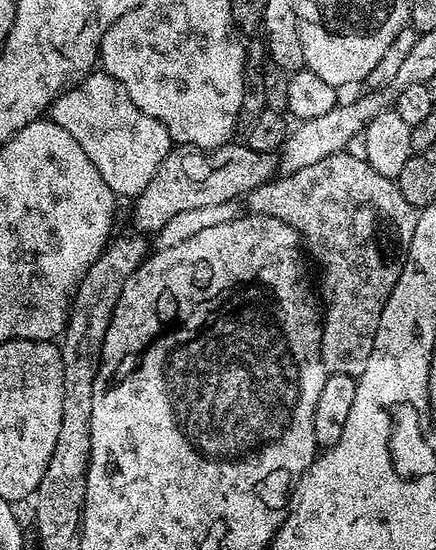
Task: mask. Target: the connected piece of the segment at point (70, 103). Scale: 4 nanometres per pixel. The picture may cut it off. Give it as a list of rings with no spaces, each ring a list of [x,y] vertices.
[[[93,71],[75,85],[59,93],[50,106],[50,120],[58,123],[58,127],[70,131],[74,139],[78,139],[78,147],[82,147],[82,151],[90,155],[90,163],[98,167],[102,179],[106,179],[106,187],[110,187],[110,191],[120,199],[124,197],[135,199],[142,191],[146,191],[146,183],[154,179],[154,171],[158,171],[158,163],[166,159],[174,144],[166,127],[162,127],[158,119],[146,115],[146,111],[134,107],[134,99],[126,95],[126,87],[122,87],[118,79],[103,71]]]

